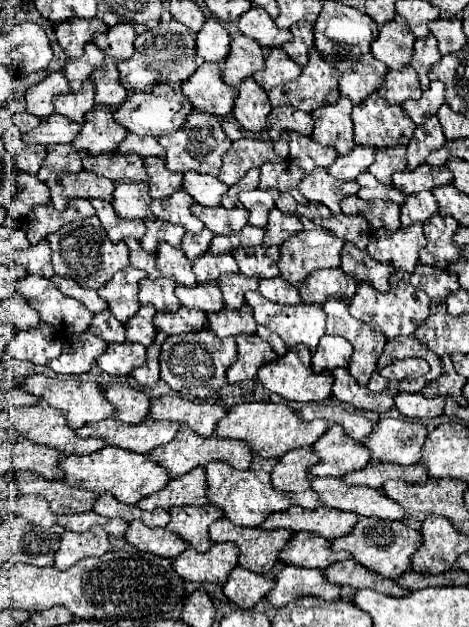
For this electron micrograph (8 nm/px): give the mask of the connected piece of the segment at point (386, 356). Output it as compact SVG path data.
M397 336L393 340L387 340L383 354L379 356L379 362L377 362L377 370L387 366L391 360L401 360L401 358L407 358L407 356L419 356L419 358L427 360L427 364L431 366L431 370L423 378L411 382L411 386L407 388L409 392L419 392L427 382L431 382L433 378L437 378L441 374L439 356L429 352L429 348L425 348L425 344L421 344L415 336Z

